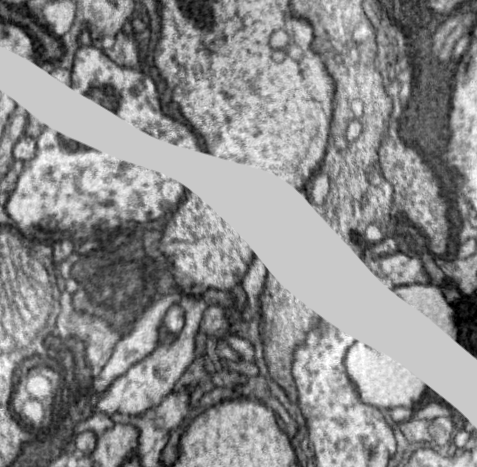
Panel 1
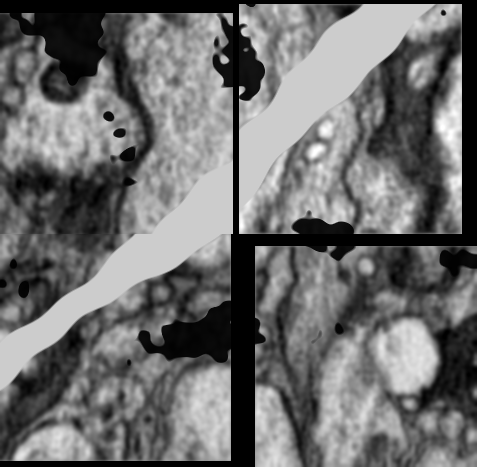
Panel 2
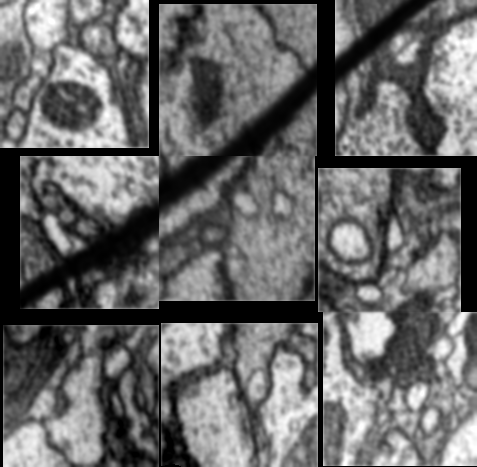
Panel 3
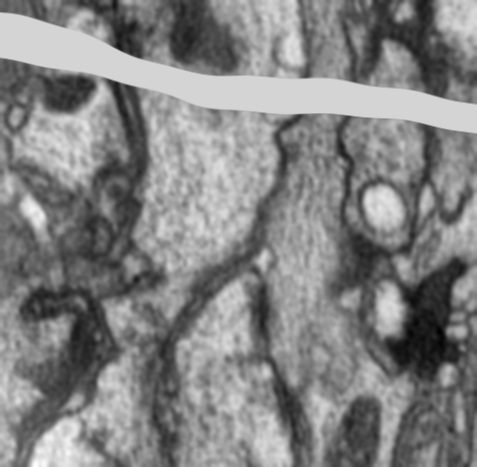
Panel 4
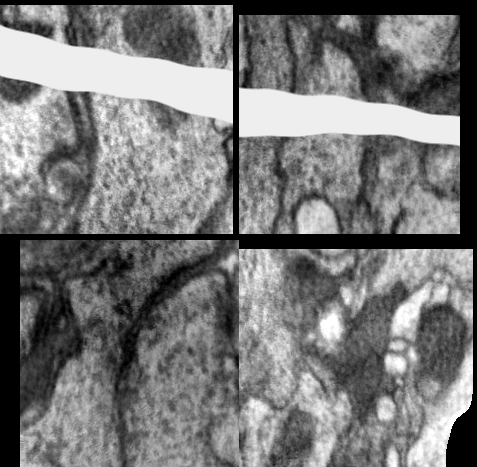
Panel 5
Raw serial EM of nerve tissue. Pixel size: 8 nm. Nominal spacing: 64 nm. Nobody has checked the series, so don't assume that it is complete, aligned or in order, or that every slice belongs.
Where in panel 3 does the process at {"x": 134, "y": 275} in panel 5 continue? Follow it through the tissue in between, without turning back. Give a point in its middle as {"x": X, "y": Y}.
{"x": 225, "y": 122}

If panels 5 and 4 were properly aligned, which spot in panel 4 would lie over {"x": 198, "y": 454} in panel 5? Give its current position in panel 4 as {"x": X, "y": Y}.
{"x": 241, "y": 461}

